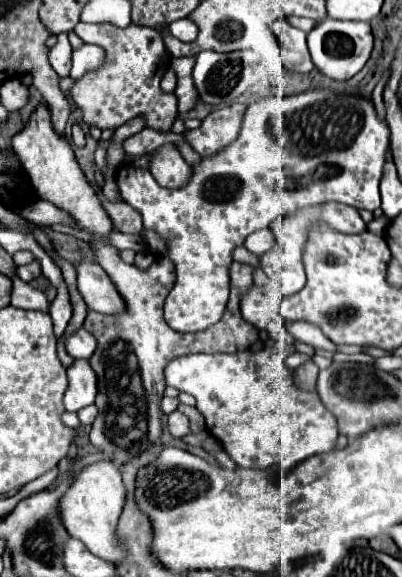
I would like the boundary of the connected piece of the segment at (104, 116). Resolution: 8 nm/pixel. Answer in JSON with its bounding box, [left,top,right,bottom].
[71,21,177,139]

